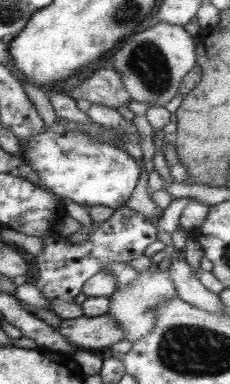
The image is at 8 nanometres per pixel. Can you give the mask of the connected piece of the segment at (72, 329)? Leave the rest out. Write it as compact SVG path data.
M109 315L63 319L55 329L69 344L80 349L110 347L124 339L122 328Z

